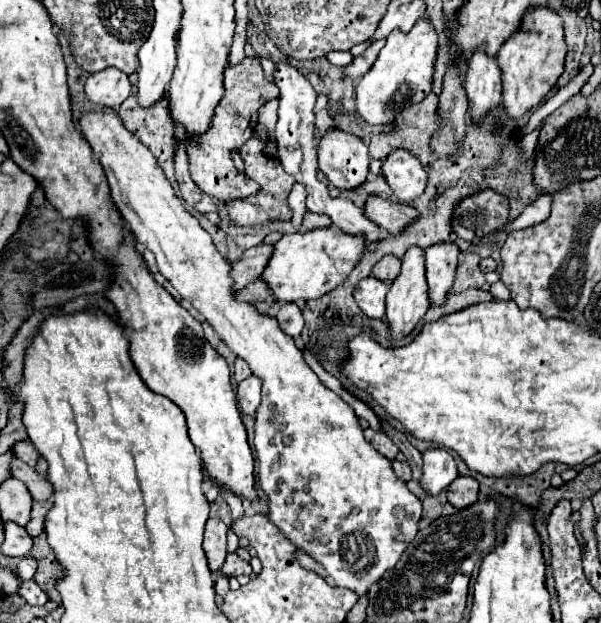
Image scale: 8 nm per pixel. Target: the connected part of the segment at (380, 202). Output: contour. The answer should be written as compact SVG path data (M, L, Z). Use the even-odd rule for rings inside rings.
M369 195L363 203L363 211L373 223L387 229L389 233L403 231L417 217L417 211L413 207L379 195Z

